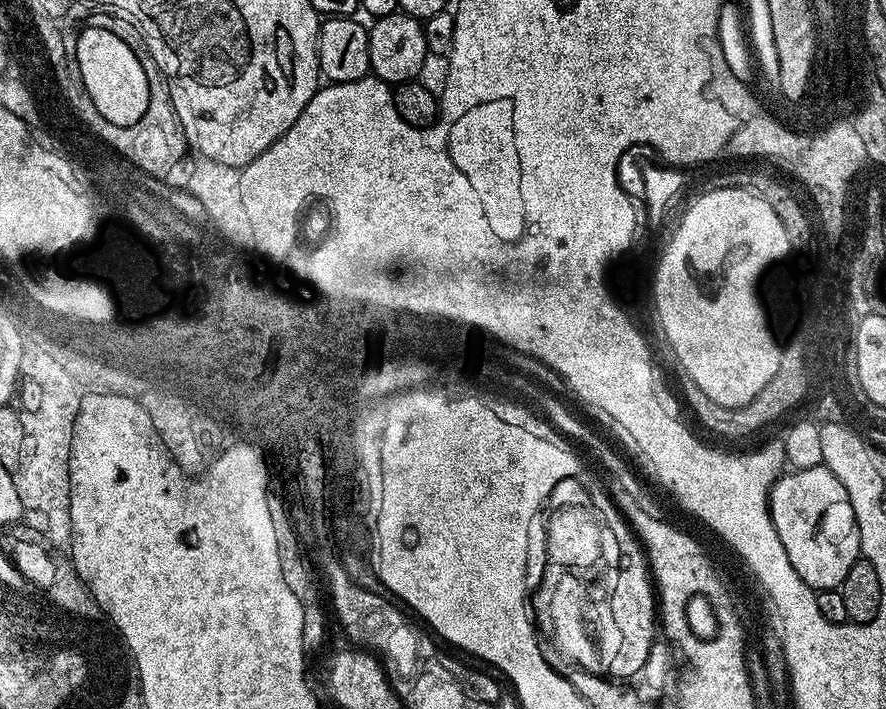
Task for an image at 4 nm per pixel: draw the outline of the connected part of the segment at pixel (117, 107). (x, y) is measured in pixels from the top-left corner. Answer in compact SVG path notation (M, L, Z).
M85 27L83 31L79 33L80 37L76 40L76 60L74 56L74 64L80 67L78 71L78 77L80 82L85 84L86 90L89 91L90 98L93 99L94 106L97 107L99 114L102 114L102 118L106 118L107 122L114 122L114 126L134 126L134 122L138 122L138 118L142 118L142 114L146 114L146 106L150 102L150 72L140 72L140 59L141 57L134 49L131 48L129 41L116 40L116 36L108 36L108 32L91 32L88 27Z

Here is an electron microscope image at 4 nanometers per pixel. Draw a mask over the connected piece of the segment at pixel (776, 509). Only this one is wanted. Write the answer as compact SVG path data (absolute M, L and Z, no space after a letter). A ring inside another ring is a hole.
M825 466L788 470L773 485L770 505L773 526L778 530L778 538L781 539L782 546L786 550L786 558L790 558L790 566L794 566L802 582L806 582L813 590L839 589L850 568L862 556L854 510L851 508L842 482Z

